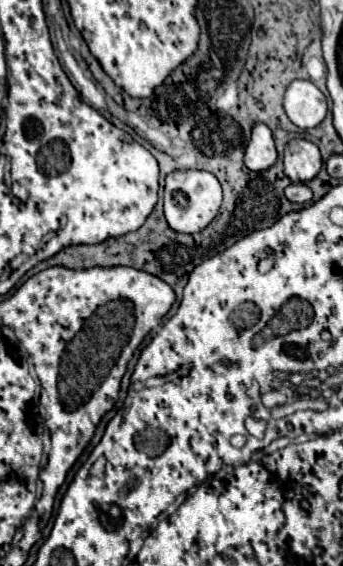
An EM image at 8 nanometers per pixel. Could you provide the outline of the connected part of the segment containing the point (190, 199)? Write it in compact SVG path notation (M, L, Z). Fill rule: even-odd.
M173 171L165 177L165 219L173 231L199 233L203 231L221 207L221 185L209 171Z

